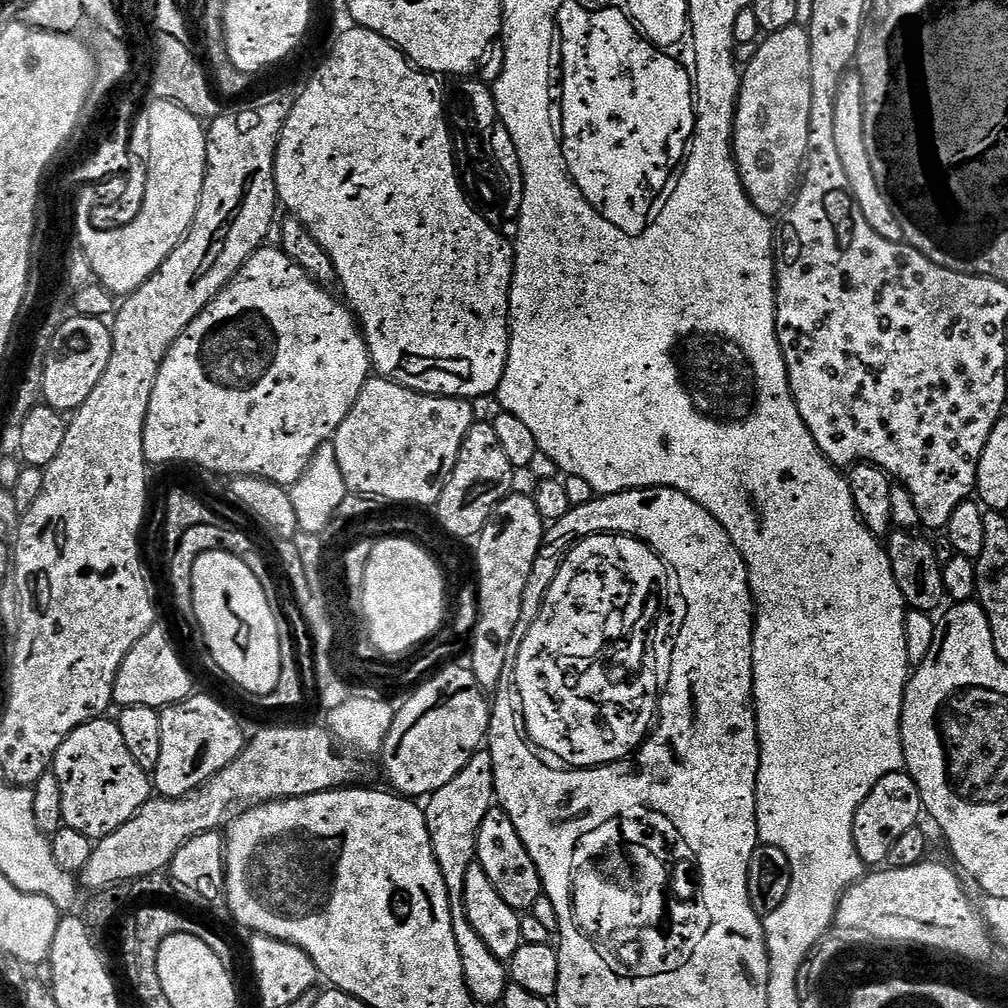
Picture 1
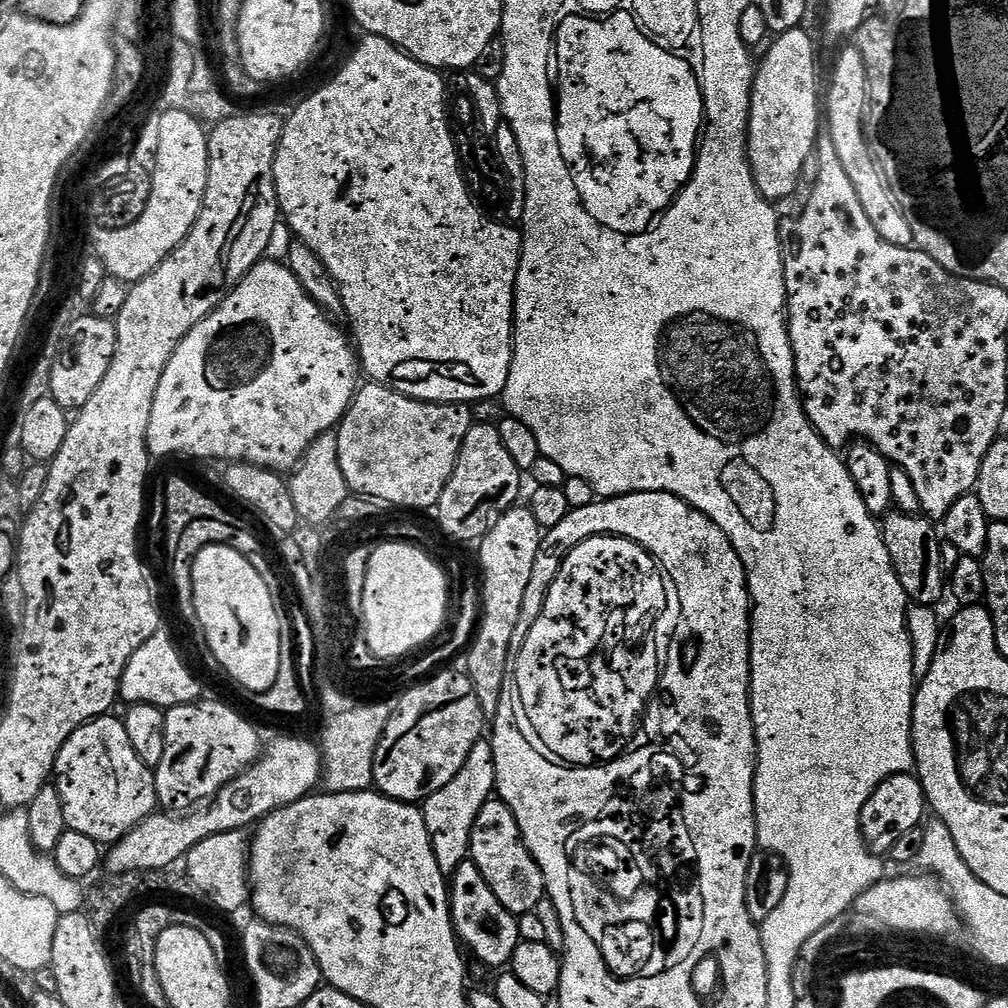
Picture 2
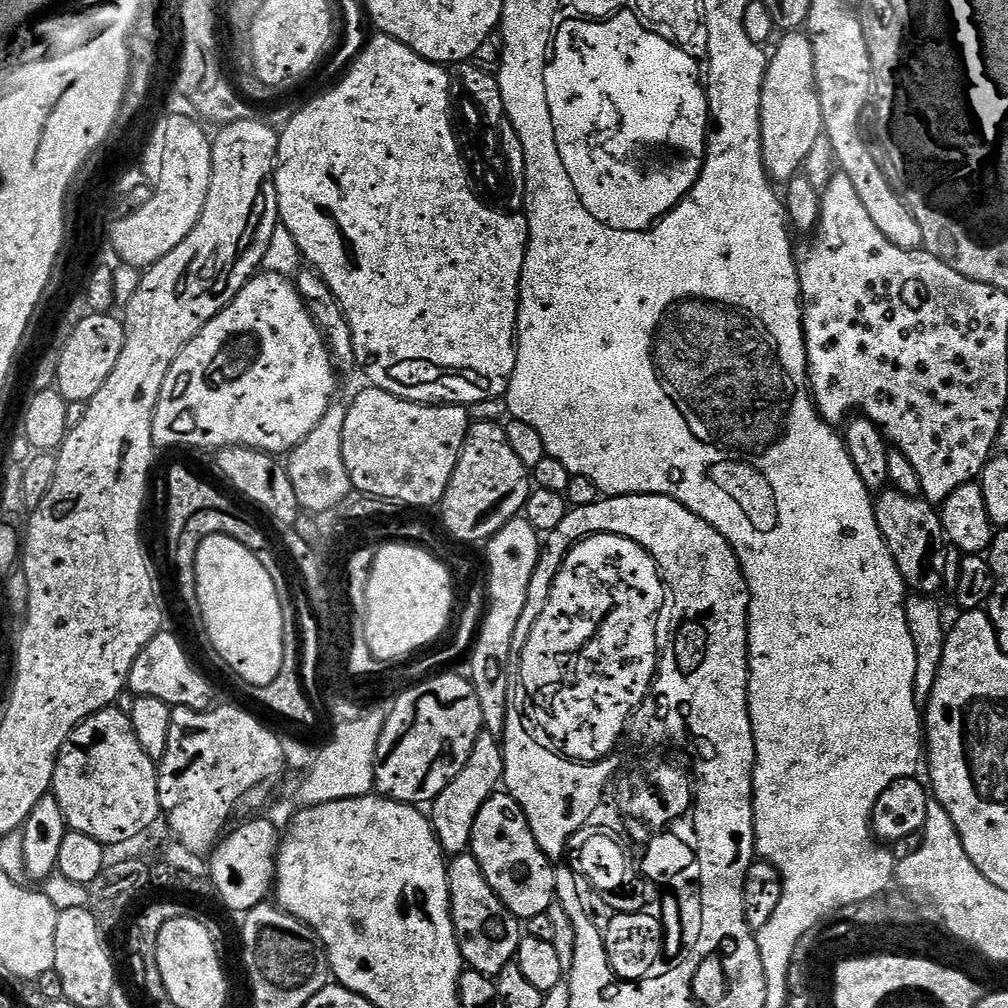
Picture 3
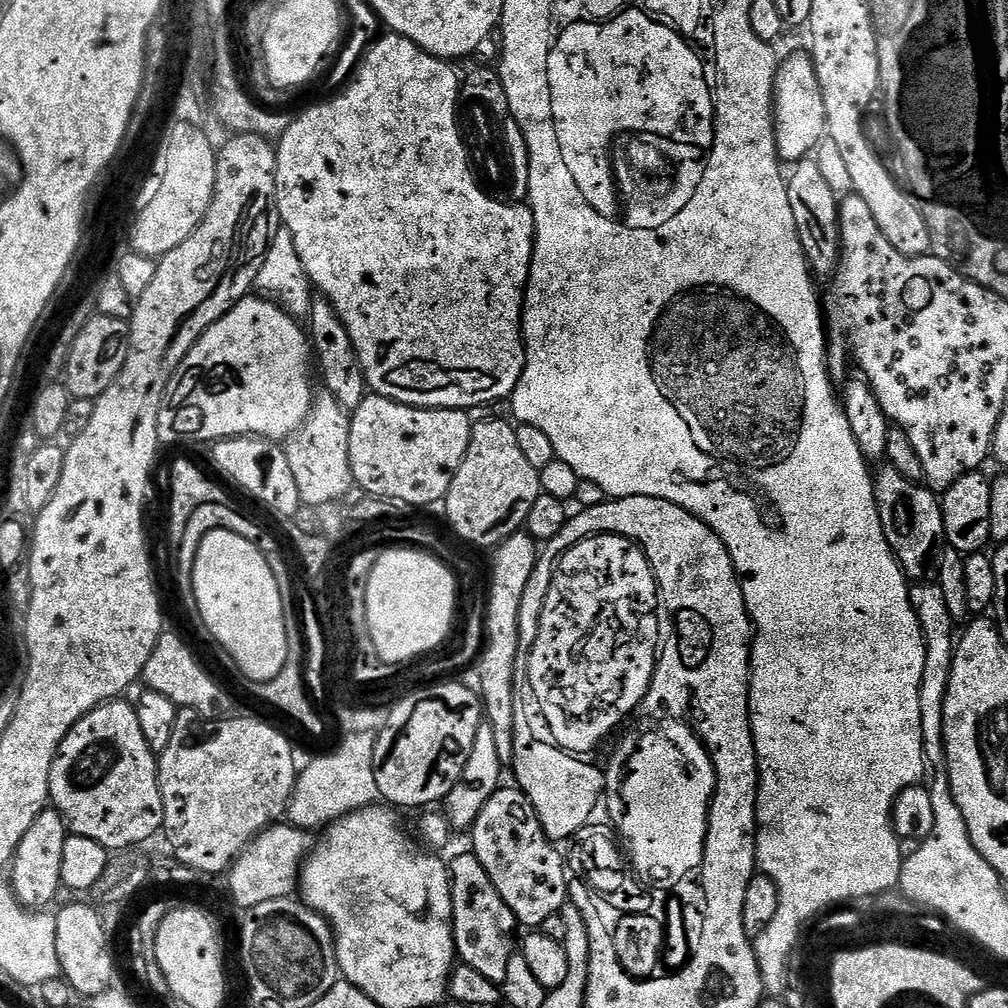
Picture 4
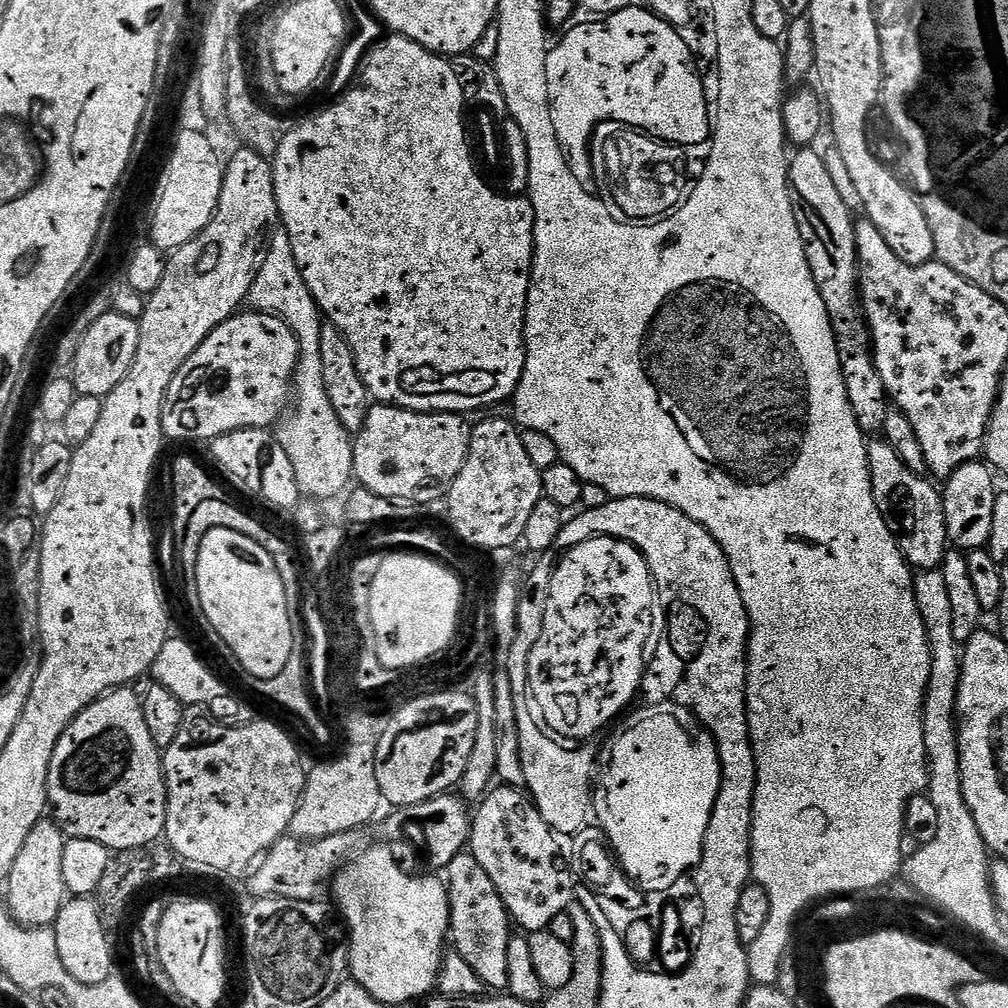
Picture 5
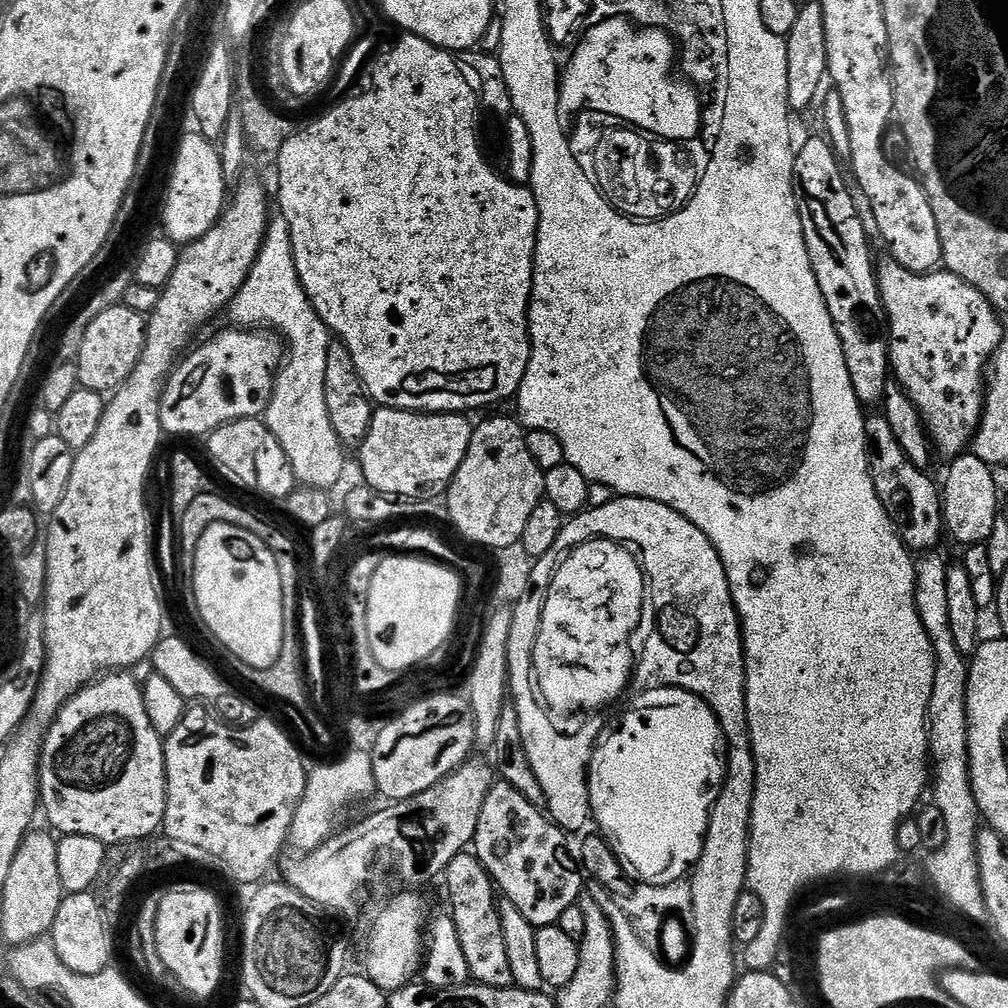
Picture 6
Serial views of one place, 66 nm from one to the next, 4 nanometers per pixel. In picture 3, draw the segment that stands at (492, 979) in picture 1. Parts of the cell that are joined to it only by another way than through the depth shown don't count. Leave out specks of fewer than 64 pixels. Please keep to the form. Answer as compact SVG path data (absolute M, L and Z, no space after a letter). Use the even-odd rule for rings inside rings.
M483 731L474 742L474 750L470 750L470 758L466 758L466 766L438 794L430 805L432 828L436 832L436 841L449 857L458 856L469 851L474 830L474 818L478 818L478 810L482 810L492 793L501 787L504 778L504 749L501 741L493 732Z

